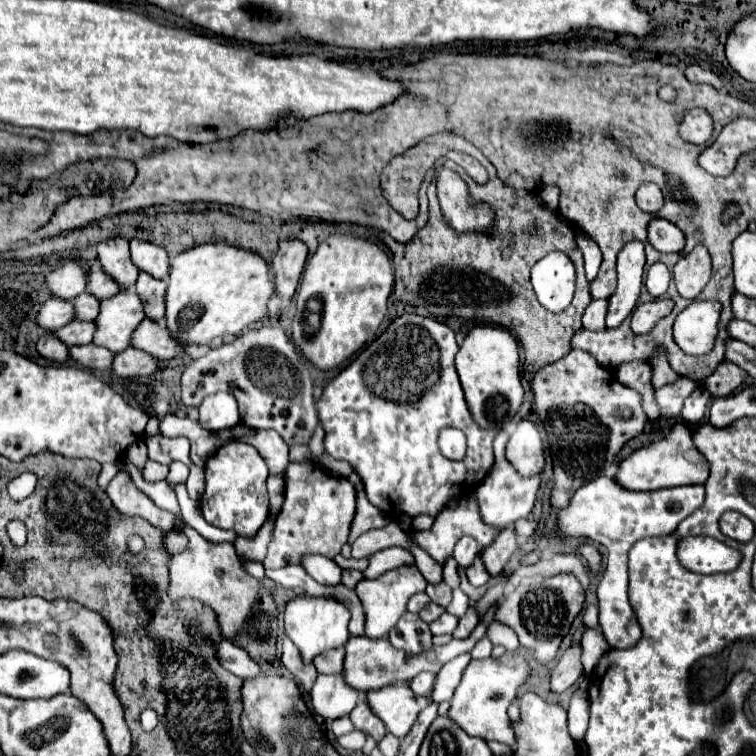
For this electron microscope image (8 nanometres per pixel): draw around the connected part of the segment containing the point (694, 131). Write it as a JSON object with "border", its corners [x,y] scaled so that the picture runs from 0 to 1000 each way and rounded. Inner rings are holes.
{"border":[[[927,143],[909,146],[898,161],[898,180],[914,190],[930,190],[943,180],[943,156]]]}

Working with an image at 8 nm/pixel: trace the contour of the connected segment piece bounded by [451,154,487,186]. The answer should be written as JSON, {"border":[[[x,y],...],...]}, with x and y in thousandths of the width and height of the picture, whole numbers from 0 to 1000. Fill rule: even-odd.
{"border":[[[607,204],[607,209],[597,209],[597,212],[604,214],[626,235],[628,243],[634,243],[634,246],[644,243],[644,228],[642,228],[642,222],[628,209],[623,209],[620,204]]]}

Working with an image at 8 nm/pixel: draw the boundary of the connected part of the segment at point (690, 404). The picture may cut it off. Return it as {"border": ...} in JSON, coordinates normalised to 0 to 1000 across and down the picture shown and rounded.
{"border":[[[922,513],[909,529],[906,529],[906,537],[901,542],[901,556],[909,558],[909,561],[925,561],[930,556],[930,548],[935,542],[935,534],[938,534],[938,519],[935,516],[927,516]]]}

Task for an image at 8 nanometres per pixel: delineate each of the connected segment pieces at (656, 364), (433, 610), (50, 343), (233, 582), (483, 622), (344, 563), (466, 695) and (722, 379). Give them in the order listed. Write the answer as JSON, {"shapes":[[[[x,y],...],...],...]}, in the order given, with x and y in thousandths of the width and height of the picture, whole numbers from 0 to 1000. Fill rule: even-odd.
{"shapes":[[[[869,463],[866,474],[858,476],[864,484],[864,511],[874,513],[877,508],[885,508],[888,503],[896,503],[898,495],[893,495],[893,489],[880,479],[880,468],[877,463]]],[[[567,799],[567,802],[562,802],[557,810],[554,810],[554,815],[557,815],[557,820],[562,820],[565,825],[567,823],[573,823],[573,820],[578,820],[583,812],[589,810],[589,804],[586,802],[581,802],[581,799]]],[[[60,439],[52,452],[49,452],[49,463],[57,474],[73,479],[73,481],[83,481],[91,474],[91,460],[86,452],[81,452],[73,439]]],[[[242,696],[242,704],[250,712],[250,730],[237,737],[228,737],[225,741],[222,788],[226,794],[250,788],[279,802],[290,815],[295,839],[306,844],[313,839],[316,828],[324,823],[343,786],[343,770],[321,754],[321,746],[316,743],[306,717],[276,717],[250,696]],[[290,757],[298,757],[298,762],[292,762]]],[[[657,799],[649,802],[639,817],[634,820],[631,831],[623,836],[620,844],[615,847],[597,847],[594,852],[589,854],[570,854],[567,860],[560,860],[554,865],[538,865],[533,860],[525,860],[517,854],[517,849],[512,844],[485,844],[485,841],[464,841],[456,852],[456,899],[459,905],[464,905],[467,910],[472,913],[480,913],[485,915],[485,910],[507,910],[507,907],[515,907],[515,905],[538,905],[544,902],[554,889],[565,886],[565,889],[573,889],[578,892],[583,886],[583,881],[589,876],[594,876],[597,870],[602,870],[604,865],[610,862],[623,862],[623,857],[628,854],[628,849],[634,844],[639,844],[644,839],[644,831],[647,825],[655,820],[655,807],[657,807]]],[[[451,733],[443,735],[443,743],[456,754],[456,751],[485,751],[485,741],[470,741],[470,738],[454,738]]],[[[671,862],[663,870],[647,868],[642,873],[623,873],[612,886],[607,907],[602,910],[594,939],[597,952],[602,952],[602,958],[607,958],[623,974],[634,974],[644,981],[657,979],[681,992],[684,981],[681,981],[681,968],[676,963],[676,952],[671,947],[671,937],[687,918],[687,910],[700,899],[700,894],[702,894],[700,876],[687,862]],[[687,884],[692,884],[692,897],[681,889]]],[[[959,476],[959,479],[946,489],[946,495],[933,503],[933,513],[935,513],[943,524],[967,524],[985,500],[988,500],[988,495],[984,489]]]]}

